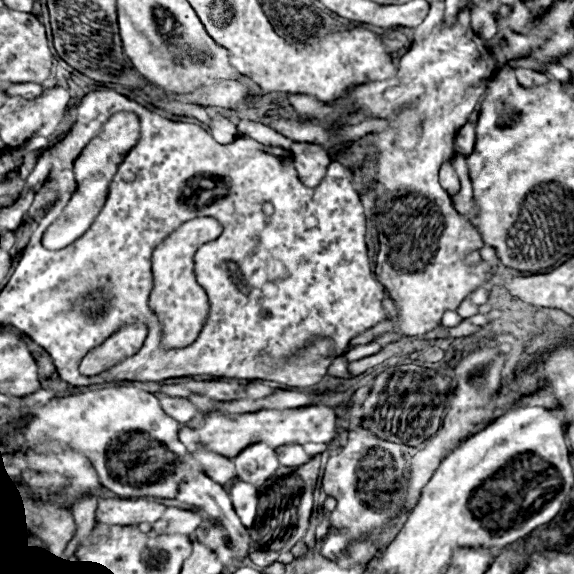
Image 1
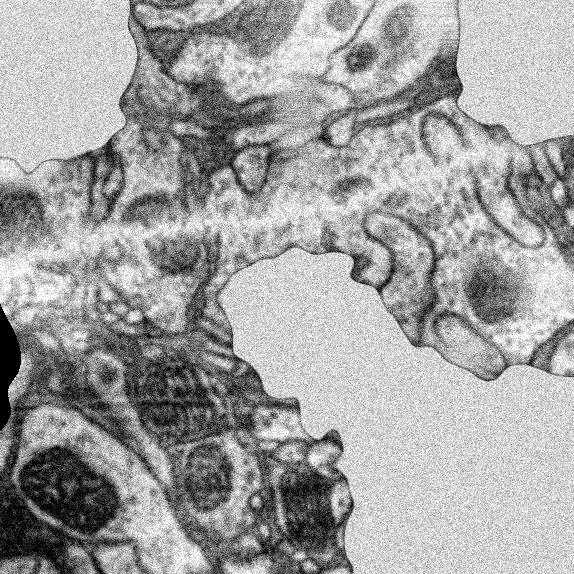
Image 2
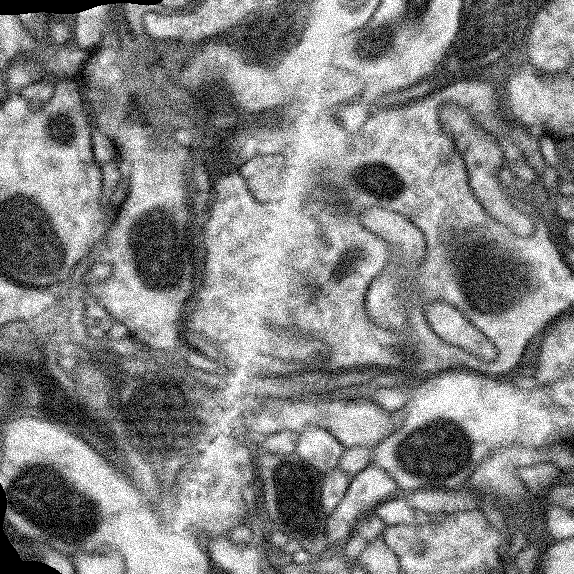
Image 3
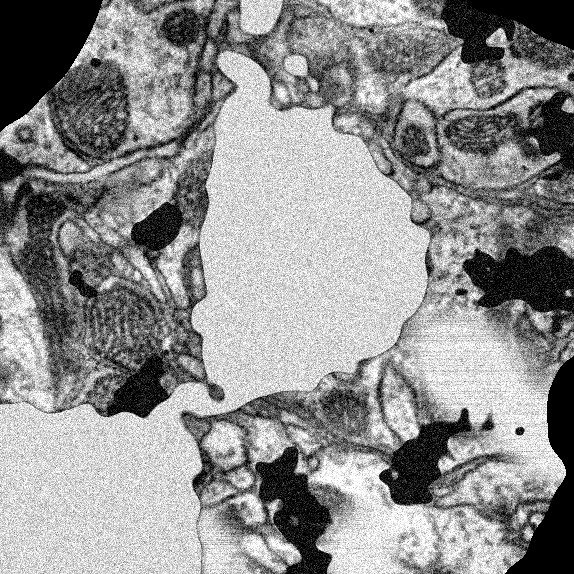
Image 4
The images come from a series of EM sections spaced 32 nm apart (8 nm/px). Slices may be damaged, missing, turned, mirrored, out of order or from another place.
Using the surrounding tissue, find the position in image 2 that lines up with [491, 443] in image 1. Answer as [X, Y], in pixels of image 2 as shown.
[94, 440]

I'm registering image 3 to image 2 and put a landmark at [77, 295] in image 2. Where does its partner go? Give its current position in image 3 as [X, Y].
[62, 310]

